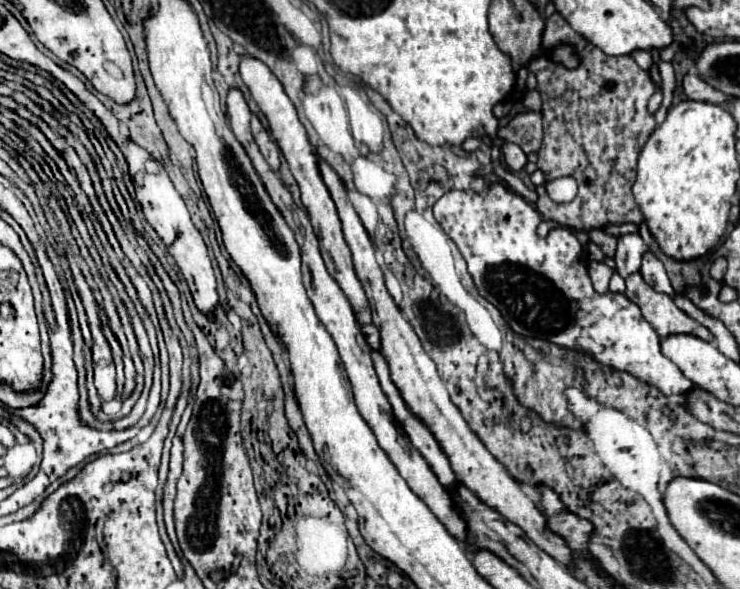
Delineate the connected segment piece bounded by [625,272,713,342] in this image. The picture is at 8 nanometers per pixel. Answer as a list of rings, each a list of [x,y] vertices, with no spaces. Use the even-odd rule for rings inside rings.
[[[639,272],[627,276],[625,282],[627,282],[625,296],[641,308],[643,318],[653,326],[653,330],[661,338],[667,338],[673,334],[693,334],[705,342],[713,340],[713,334],[705,326],[701,326],[697,320],[681,312],[667,294],[655,292],[641,278]]]

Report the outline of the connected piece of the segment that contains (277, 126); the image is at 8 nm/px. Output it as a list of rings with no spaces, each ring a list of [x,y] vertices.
[[[243,54],[241,56],[241,64],[239,64],[239,70],[241,70],[241,78],[243,82],[247,84],[251,96],[255,98],[257,106],[261,108],[261,112],[267,116],[267,122],[269,122],[269,130],[273,134],[273,138],[277,140],[287,164],[289,164],[289,170],[293,174],[293,178],[297,180],[299,184],[299,190],[301,190],[301,200],[303,200],[303,206],[307,208],[307,214],[309,214],[309,220],[311,220],[311,226],[319,238],[319,246],[321,246],[321,256],[325,260],[325,266],[329,270],[329,274],[335,278],[335,282],[341,286],[341,290],[345,292],[345,296],[349,298],[351,306],[353,306],[353,312],[355,312],[355,318],[367,338],[367,344],[371,348],[379,348],[379,332],[377,328],[373,326],[371,322],[371,312],[369,312],[369,304],[367,304],[367,296],[361,288],[361,282],[357,280],[355,276],[355,270],[353,270],[353,262],[351,262],[351,252],[349,252],[349,246],[345,242],[345,236],[343,236],[343,230],[341,230],[341,220],[337,216],[337,208],[335,208],[335,202],[321,178],[321,172],[319,172],[319,156],[315,154],[315,148],[311,146],[309,138],[307,138],[307,132],[305,132],[305,126],[299,122],[299,116],[297,116],[297,110],[291,102],[291,98],[285,94],[283,90],[283,84],[275,78],[275,74],[269,70],[269,66],[265,66],[263,62],[257,62],[257,58],[249,58],[249,54]]]

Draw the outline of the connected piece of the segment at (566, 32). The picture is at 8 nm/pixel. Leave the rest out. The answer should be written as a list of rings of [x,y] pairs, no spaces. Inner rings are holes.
[[[555,12],[547,18],[543,44],[553,48],[561,42],[567,42],[577,50],[581,58],[579,68],[569,70],[561,64],[553,64],[545,56],[535,58],[529,64],[529,70],[537,74],[537,90],[543,98],[545,138],[539,150],[537,166],[545,174],[547,182],[561,176],[573,176],[579,184],[579,194],[569,204],[557,204],[549,198],[545,186],[537,186],[539,200],[535,206],[543,218],[583,232],[603,230],[609,224],[641,224],[643,214],[635,204],[631,186],[635,182],[637,156],[649,134],[655,130],[655,118],[647,110],[647,102],[655,92],[655,84],[631,56],[603,54],[581,34],[577,34],[561,14]],[[607,82],[613,82],[615,88],[607,90]],[[551,88],[553,110],[561,114],[551,114]]]

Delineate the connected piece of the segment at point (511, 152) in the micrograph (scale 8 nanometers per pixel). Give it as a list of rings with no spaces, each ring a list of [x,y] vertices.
[[[505,144],[503,146],[503,156],[505,156],[505,164],[513,172],[521,172],[525,168],[525,164],[527,164],[527,154],[515,144]]]

